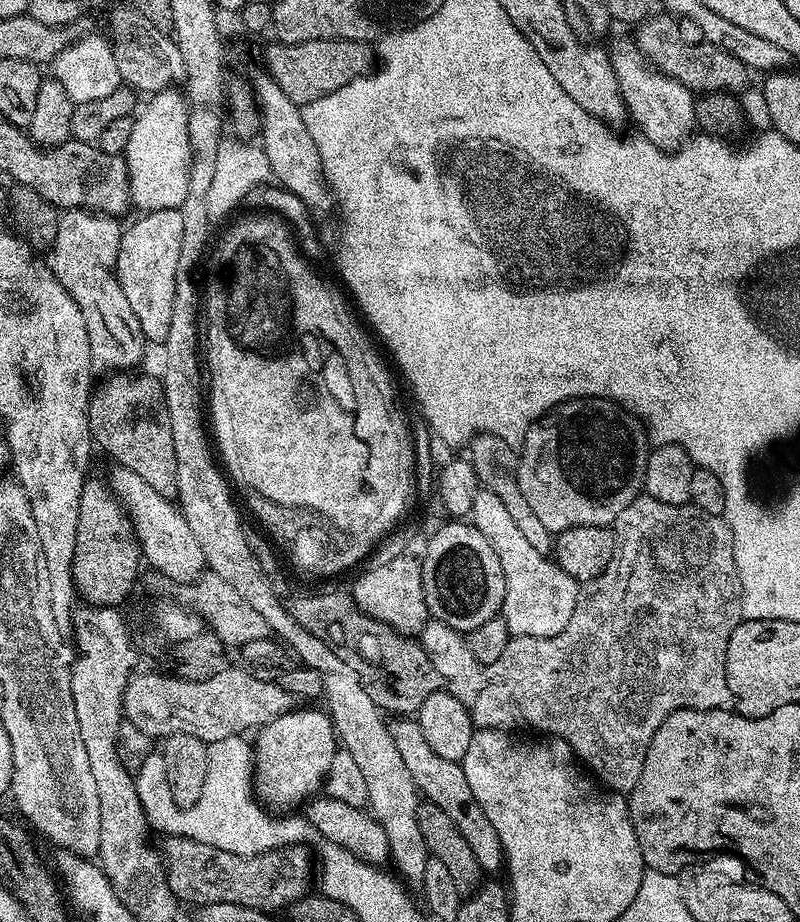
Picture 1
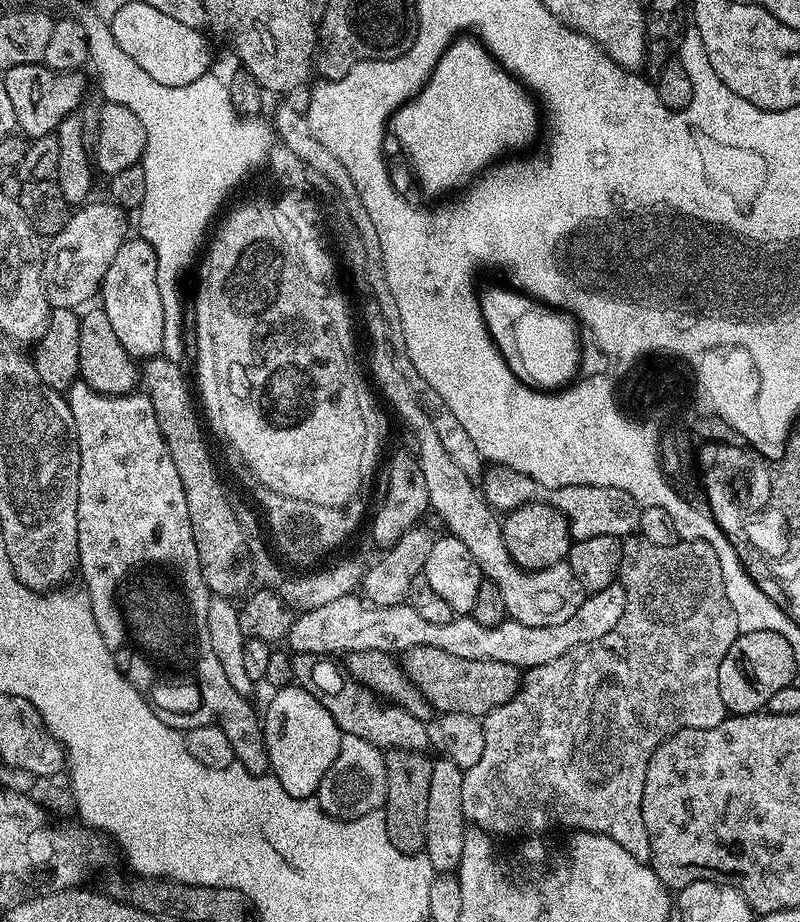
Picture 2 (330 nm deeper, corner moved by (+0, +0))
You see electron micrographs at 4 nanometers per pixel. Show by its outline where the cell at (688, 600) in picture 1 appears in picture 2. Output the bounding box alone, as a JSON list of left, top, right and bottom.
[462,534,736,861]

